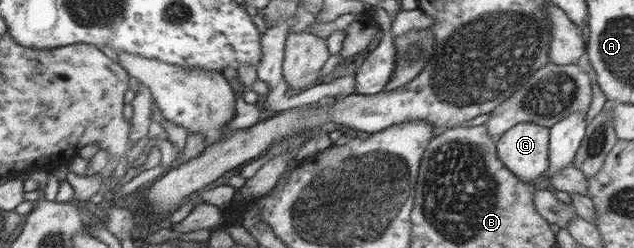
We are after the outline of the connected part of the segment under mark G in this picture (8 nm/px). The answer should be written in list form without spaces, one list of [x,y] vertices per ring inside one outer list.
[[[522,122],[497,137],[496,151],[504,167],[524,183],[544,179],[550,165],[550,144],[546,127]]]

